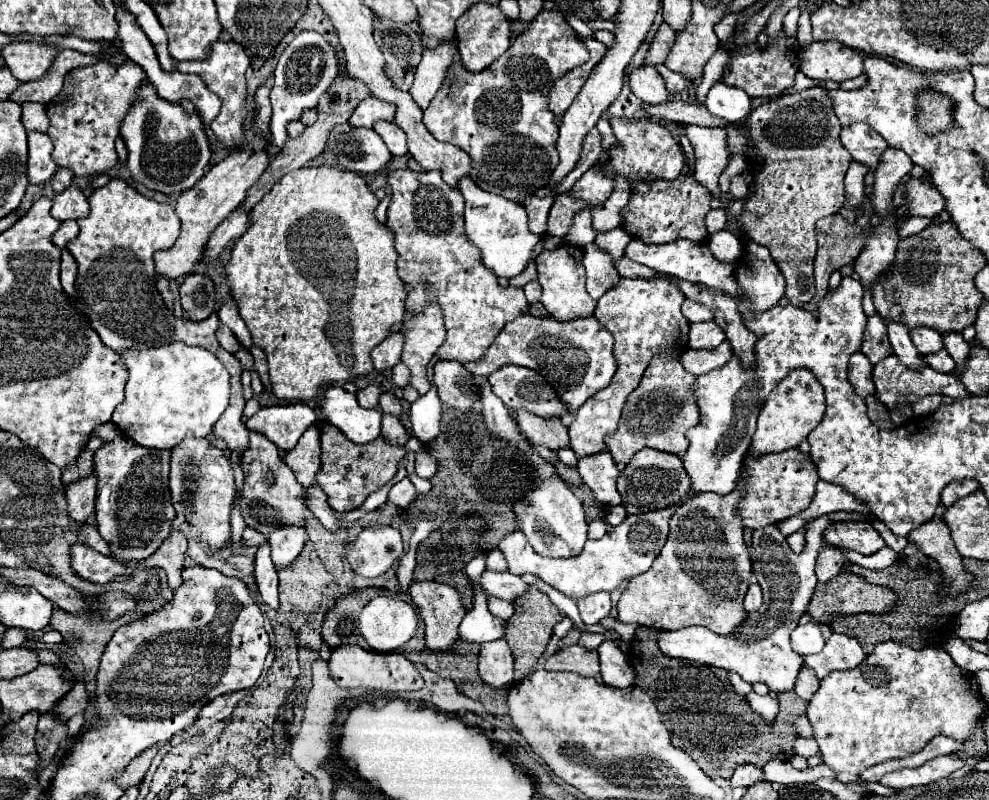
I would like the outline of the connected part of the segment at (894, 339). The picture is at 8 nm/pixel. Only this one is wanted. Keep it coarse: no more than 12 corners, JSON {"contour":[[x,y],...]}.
{"contour":[[886,320],[894,354],[910,368],[924,358],[916,352],[908,328]]}

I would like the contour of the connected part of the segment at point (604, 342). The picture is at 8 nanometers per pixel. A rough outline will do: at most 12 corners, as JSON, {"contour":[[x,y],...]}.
{"contour":[[524,314],[484,358],[490,376],[532,368],[574,412],[618,368],[612,334],[594,316]]}

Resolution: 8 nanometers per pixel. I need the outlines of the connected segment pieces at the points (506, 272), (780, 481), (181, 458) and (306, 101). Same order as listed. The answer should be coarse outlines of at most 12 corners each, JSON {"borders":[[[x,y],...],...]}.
{"borders":[[[468,176],[466,236],[496,276],[518,276],[542,238],[518,202]],[[800,448],[748,460],[746,528],[806,510],[820,482]],[[206,438],[172,450],[178,514],[220,550],[236,484],[226,452]],[[300,32],[282,52],[270,92],[270,144],[340,72],[318,32]]]}

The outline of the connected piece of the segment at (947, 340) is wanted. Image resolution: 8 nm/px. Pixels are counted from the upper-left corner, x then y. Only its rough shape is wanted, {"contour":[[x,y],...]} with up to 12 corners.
{"contour":[[960,332],[944,336],[944,350],[958,366],[968,360],[970,344]]}

